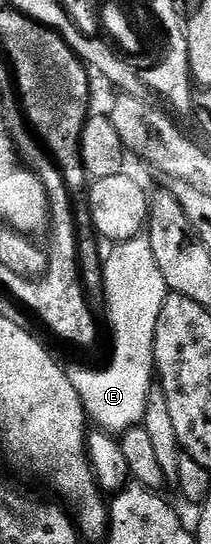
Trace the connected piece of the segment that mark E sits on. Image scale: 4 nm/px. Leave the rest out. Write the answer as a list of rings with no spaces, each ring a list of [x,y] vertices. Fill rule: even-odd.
[[[147,233],[137,235],[135,238],[129,239],[127,242],[114,244],[110,248],[111,253],[106,254],[102,267],[104,269],[104,289],[105,289],[105,314],[109,317],[109,323],[111,325],[111,331],[113,333],[113,357],[111,363],[106,367],[105,371],[97,371],[95,369],[85,369],[83,367],[71,367],[69,372],[69,380],[71,385],[74,386],[75,391],[79,394],[80,401],[84,405],[86,416],[95,424],[100,430],[103,430],[111,435],[121,435],[126,431],[140,426],[143,421],[144,414],[146,413],[146,402],[148,395],[152,387],[155,385],[155,370],[156,363],[154,361],[154,341],[155,341],[155,329],[158,327],[159,313],[162,311],[162,306],[165,304],[166,297],[169,294],[166,282],[163,280],[163,275],[159,271],[158,265],[155,264],[154,253],[151,251],[150,237]]]

